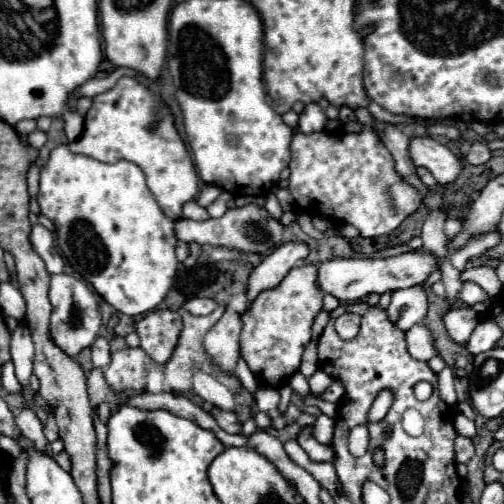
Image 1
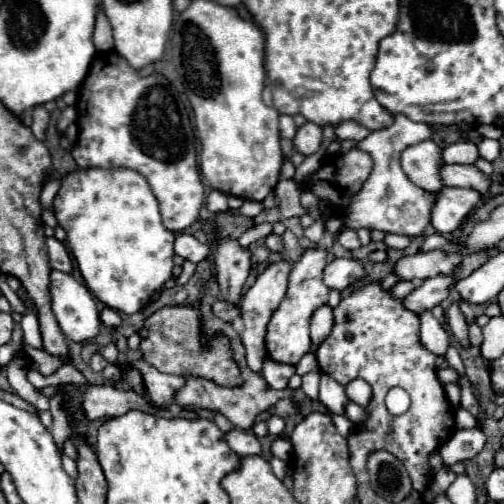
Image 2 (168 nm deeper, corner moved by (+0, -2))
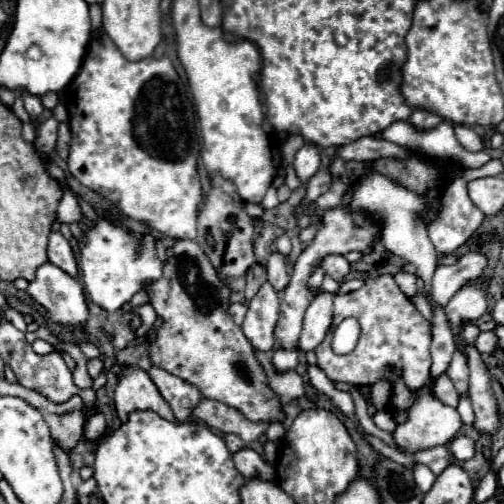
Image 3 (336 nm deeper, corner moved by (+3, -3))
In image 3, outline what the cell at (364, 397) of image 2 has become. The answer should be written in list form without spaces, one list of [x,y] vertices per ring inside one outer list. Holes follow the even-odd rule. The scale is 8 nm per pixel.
[[[381,381],[381,383],[375,383],[369,387],[367,391],[367,401],[375,407],[375,409],[385,409],[387,401],[389,401],[389,395],[391,395],[391,387],[389,383]]]

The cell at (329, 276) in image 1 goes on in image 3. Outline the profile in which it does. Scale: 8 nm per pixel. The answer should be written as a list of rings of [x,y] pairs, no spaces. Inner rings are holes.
[[[327,255],[325,259],[323,259],[323,269],[325,269],[325,273],[327,275],[331,275],[335,281],[343,281],[343,277],[349,273],[349,263],[347,263],[347,259],[343,257],[343,255]]]

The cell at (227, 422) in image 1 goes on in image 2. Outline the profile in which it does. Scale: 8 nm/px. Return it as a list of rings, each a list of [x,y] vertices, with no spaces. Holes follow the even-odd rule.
[[[230,430],[226,434],[226,440],[228,440],[228,446],[238,454],[238,456],[254,456],[254,454],[260,454],[262,448],[260,448],[260,442],[258,438],[248,432],[248,430]]]

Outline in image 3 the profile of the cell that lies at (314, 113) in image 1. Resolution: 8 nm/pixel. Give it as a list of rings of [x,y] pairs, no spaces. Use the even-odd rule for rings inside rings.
[[[305,143],[297,155],[295,155],[295,171],[297,177],[301,179],[301,183],[307,183],[321,167],[321,159],[319,159],[319,149],[311,143]]]

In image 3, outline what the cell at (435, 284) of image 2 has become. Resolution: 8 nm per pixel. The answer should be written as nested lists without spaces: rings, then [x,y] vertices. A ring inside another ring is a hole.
[[[467,253],[455,265],[439,265],[433,275],[431,295],[433,299],[445,307],[449,299],[471,281],[477,281],[487,265],[487,259],[481,253]]]

